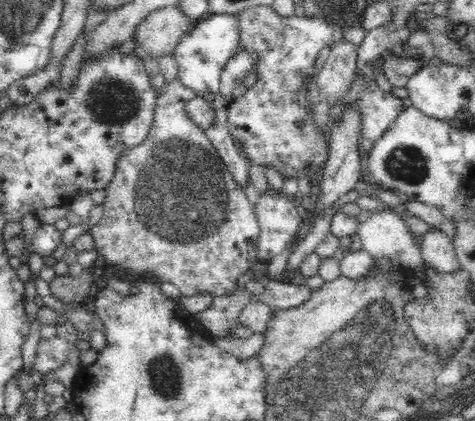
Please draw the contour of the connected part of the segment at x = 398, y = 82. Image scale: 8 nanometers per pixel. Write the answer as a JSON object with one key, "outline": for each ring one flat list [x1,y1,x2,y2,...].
{"outline":[[396,42,386,54,380,54,379,65,388,82,396,88,406,88,408,80,423,67,418,58,406,58,401,52,404,42]]}

